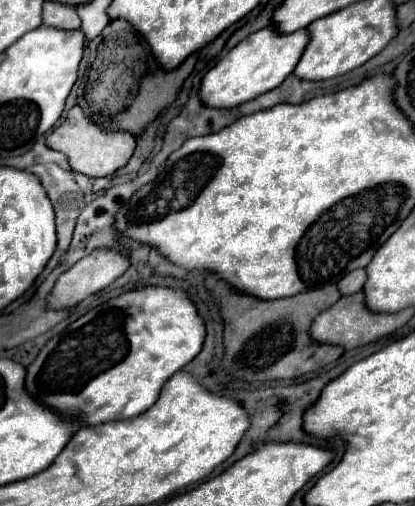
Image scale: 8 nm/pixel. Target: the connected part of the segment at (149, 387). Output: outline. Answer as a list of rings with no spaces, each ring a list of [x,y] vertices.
[[[174,287],[132,289],[90,309],[86,315],[70,323],[60,335],[52,337],[42,347],[34,363],[26,367],[26,389],[36,401],[64,415],[78,417],[82,425],[130,419],[156,403],[168,377],[180,371],[202,351],[204,337],[204,319],[198,315],[196,305],[190,301],[186,291]]]

